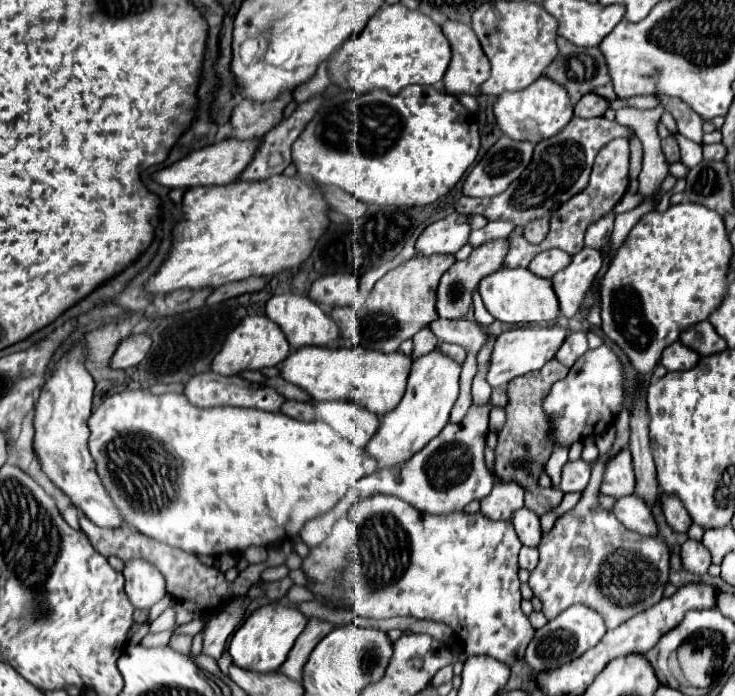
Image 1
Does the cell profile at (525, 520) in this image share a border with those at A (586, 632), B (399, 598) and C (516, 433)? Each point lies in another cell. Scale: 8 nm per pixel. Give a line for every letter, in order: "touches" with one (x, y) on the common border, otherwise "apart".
A: apart
B: touches (516, 532)
C: touches (532, 510)

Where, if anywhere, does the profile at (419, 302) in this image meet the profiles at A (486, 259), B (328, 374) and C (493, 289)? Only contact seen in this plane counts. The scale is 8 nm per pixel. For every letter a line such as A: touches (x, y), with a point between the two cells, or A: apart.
A: touches (437, 287)
B: touches (377, 349)
C: apart

